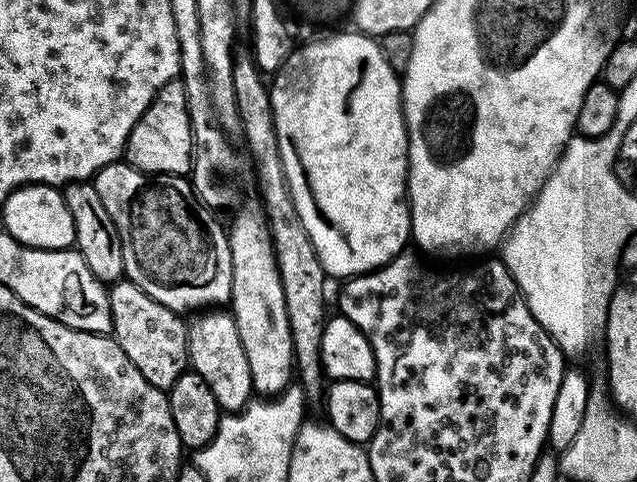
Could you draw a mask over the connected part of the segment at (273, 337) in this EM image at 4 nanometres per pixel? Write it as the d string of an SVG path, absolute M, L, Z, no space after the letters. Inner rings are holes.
M241 207L231 226L227 229L232 263L232 298L230 314L238 326L238 338L242 338L242 350L246 350L246 362L250 362L252 387L261 397L271 398L289 387L294 376L292 359L292 331L286 314L286 298L280 281L280 271L276 268L276 255L268 233L268 225L259 211Z

